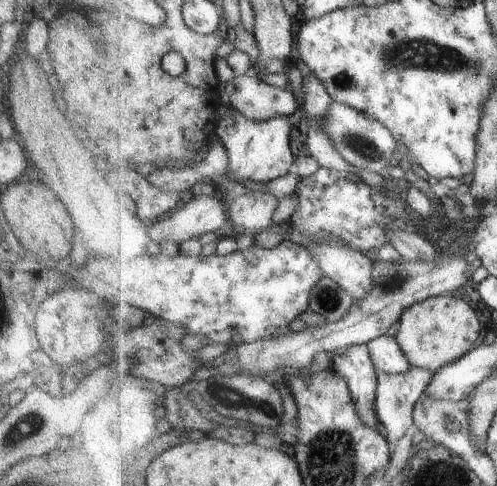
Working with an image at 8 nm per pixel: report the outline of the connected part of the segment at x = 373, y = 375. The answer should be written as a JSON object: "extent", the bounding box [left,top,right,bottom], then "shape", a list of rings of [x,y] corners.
{"extent":[331,344,382,432],"shape":[[[355,344],[350,346],[343,355],[334,355],[331,368],[348,380],[361,420],[364,420],[369,428],[378,432],[377,426],[382,425],[377,416],[377,408],[375,408],[378,370],[371,358],[369,344]]]}

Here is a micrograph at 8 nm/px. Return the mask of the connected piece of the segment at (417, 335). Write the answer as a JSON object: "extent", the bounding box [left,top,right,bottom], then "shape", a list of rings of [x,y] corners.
{"extent":[395,294,481,373],"shape":[[[443,294],[413,304],[402,313],[395,337],[413,367],[427,368],[435,373],[445,364],[451,364],[471,351],[479,334],[481,334],[479,316],[465,302],[465,297],[459,294]]]}

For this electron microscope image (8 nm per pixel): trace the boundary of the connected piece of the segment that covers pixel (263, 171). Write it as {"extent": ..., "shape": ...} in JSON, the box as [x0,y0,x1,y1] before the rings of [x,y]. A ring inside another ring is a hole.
{"extent":[219,110,296,182],"shape":[[[235,110],[234,118],[219,122],[219,136],[228,157],[227,178],[229,182],[271,182],[294,171],[296,157],[291,152],[293,124],[285,116],[255,122]],[[225,136],[225,139],[223,139]]]}

